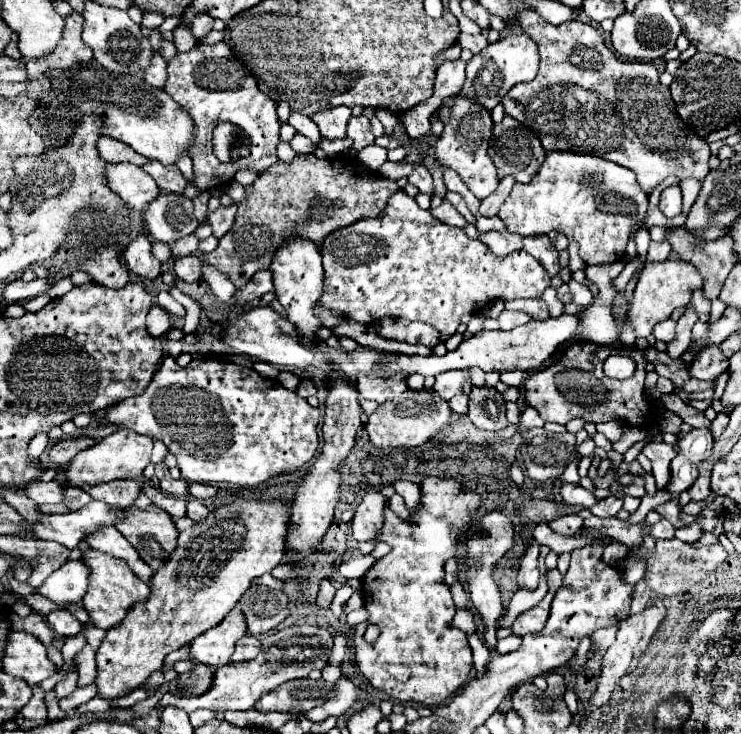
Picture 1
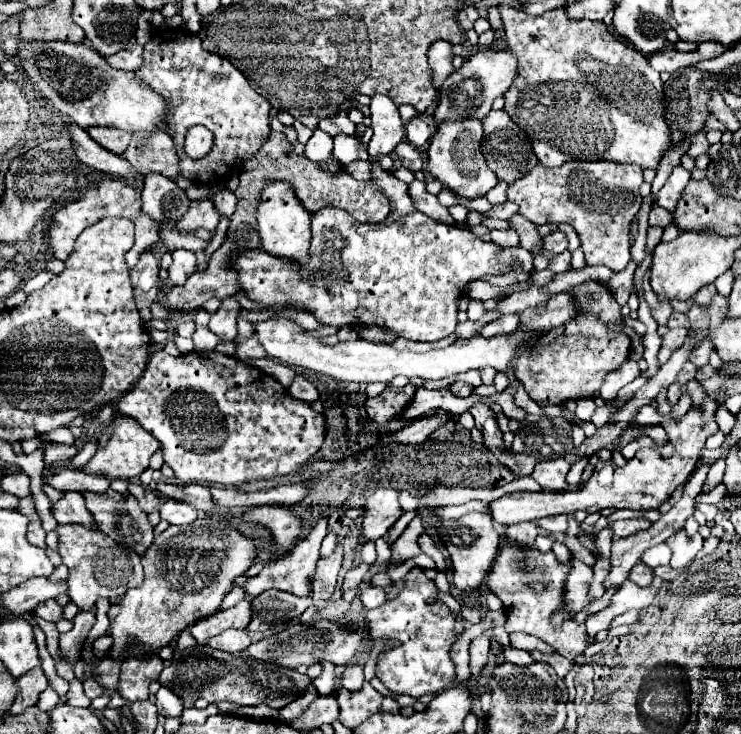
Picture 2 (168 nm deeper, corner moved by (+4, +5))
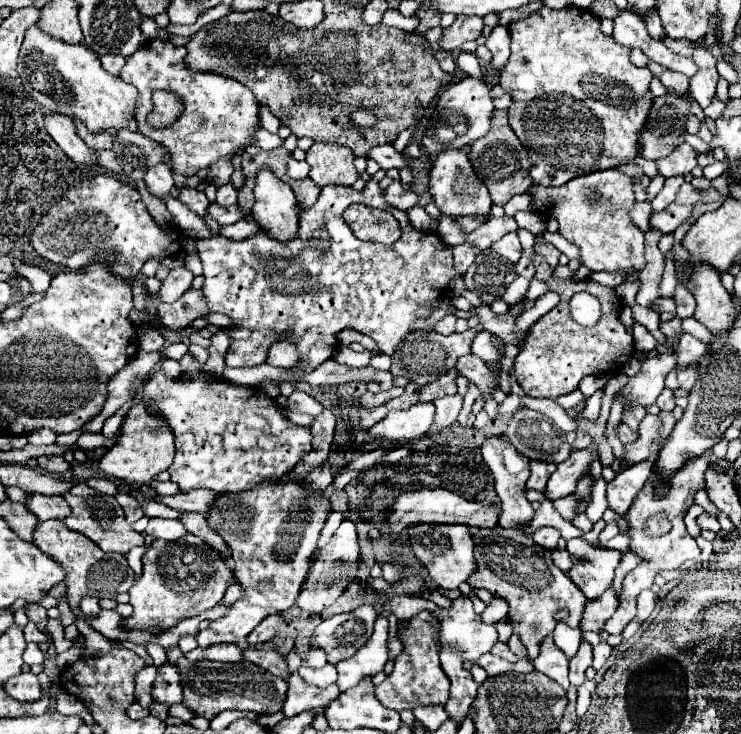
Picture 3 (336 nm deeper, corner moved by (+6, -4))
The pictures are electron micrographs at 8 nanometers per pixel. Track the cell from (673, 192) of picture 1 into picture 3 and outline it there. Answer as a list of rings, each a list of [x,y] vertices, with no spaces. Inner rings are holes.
[[[683,177],[665,179],[665,185],[663,185],[661,193],[651,201],[653,211],[663,211],[669,203],[673,203],[673,201],[675,201],[675,195],[677,195],[677,191],[679,191],[679,187],[681,187],[681,183],[683,183]]]

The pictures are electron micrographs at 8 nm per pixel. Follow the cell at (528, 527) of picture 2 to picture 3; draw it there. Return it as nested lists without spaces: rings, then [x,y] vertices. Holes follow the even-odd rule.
[[[487,437],[485,445],[481,447],[483,461],[491,469],[495,477],[495,493],[501,499],[501,515],[499,515],[499,525],[509,529],[521,529],[521,523],[529,521],[533,517],[533,507],[525,499],[525,477],[529,477],[529,459],[525,455],[519,455],[517,449],[513,449],[511,443],[505,443],[501,437]]]

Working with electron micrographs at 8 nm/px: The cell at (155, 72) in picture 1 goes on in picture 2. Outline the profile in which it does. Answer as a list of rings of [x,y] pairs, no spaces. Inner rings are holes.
[[[135,44],[135,46],[131,46],[131,48],[121,50],[119,54],[107,56],[105,60],[107,60],[113,68],[121,68],[121,70],[137,72],[137,70],[143,66],[143,46]]]

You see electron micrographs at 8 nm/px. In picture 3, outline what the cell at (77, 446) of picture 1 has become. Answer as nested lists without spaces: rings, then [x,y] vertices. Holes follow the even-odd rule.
[[[51,455],[51,457],[37,457],[39,467],[47,473],[63,473],[69,469],[69,463],[61,455]]]

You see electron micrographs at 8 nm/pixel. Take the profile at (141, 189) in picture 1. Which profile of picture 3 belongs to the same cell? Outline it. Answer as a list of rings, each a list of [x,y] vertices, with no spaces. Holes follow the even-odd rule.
[[[47,113],[45,115],[45,127],[47,133],[53,137],[53,141],[73,159],[75,163],[95,163],[93,151],[81,141],[81,137],[75,131],[75,123],[71,117],[59,115],[59,113]]]

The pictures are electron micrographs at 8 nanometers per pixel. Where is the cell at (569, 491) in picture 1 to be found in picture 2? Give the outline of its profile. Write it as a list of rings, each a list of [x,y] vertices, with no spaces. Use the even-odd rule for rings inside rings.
[[[551,460],[551,462],[537,462],[531,476],[541,484],[543,490],[555,492],[569,488],[567,472],[569,472],[569,464],[565,460]]]

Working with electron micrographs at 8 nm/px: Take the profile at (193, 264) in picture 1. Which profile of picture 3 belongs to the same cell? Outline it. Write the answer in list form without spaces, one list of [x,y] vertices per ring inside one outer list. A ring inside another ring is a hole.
[[[177,267],[173,271],[169,271],[167,279],[161,281],[161,289],[159,289],[159,299],[165,303],[173,303],[175,299],[179,299],[193,281],[193,273],[187,267]]]

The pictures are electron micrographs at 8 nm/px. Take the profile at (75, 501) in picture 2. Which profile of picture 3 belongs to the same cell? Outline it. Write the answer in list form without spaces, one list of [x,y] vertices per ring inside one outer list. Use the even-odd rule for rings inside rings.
[[[31,493],[25,503],[23,503],[37,519],[45,521],[45,519],[65,519],[65,515],[69,515],[69,505],[61,495],[39,495],[39,493]]]

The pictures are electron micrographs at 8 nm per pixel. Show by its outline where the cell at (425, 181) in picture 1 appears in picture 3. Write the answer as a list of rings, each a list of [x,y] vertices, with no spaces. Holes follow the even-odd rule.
[[[393,145],[375,147],[375,149],[371,149],[371,151],[367,153],[367,157],[373,159],[373,161],[377,161],[381,169],[391,169],[391,167],[403,169],[403,167],[407,167],[407,161],[405,161],[403,153],[399,153]]]

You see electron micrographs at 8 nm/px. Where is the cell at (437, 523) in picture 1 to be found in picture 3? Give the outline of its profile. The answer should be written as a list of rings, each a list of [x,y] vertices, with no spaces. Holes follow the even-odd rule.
[[[421,611],[415,619],[407,621],[401,627],[399,639],[403,641],[405,649],[395,659],[393,671],[381,685],[377,685],[375,691],[381,705],[393,711],[415,709],[419,705],[445,705],[445,701],[449,699],[449,679],[445,679],[445,673],[441,671],[437,651],[437,621],[433,619],[433,615],[429,615],[429,611]]]

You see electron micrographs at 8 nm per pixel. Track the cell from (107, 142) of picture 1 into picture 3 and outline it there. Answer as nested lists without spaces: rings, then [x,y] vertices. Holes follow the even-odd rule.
[[[75,121],[79,137],[85,141],[87,147],[91,149],[111,149],[113,139],[115,139],[115,129],[105,129],[105,131],[89,131],[81,121]]]

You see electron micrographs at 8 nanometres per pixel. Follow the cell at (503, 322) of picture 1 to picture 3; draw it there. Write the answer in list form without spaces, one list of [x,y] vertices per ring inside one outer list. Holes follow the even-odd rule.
[[[487,331],[477,333],[477,337],[473,339],[473,345],[471,345],[471,353],[477,355],[477,357],[479,357],[481,361],[485,361],[485,363],[499,361],[499,353],[497,353],[497,349],[493,347],[491,335],[489,335]]]

